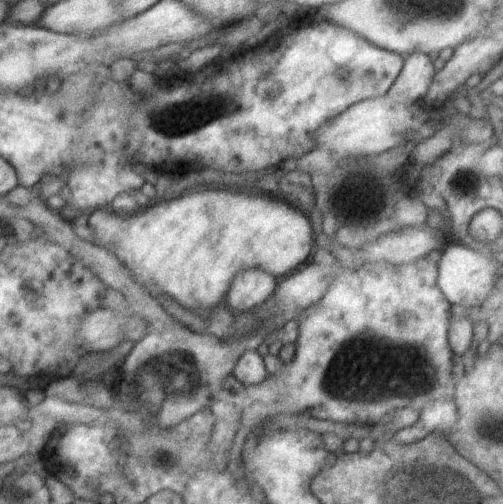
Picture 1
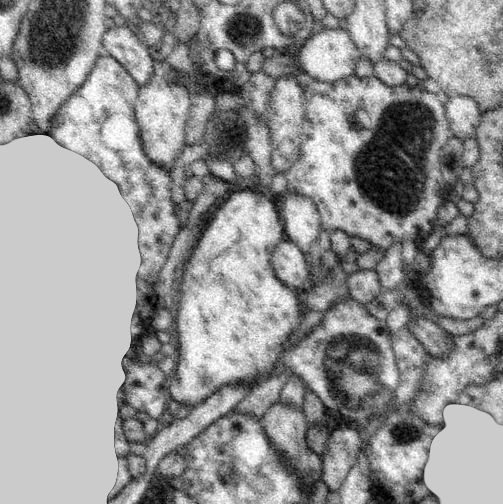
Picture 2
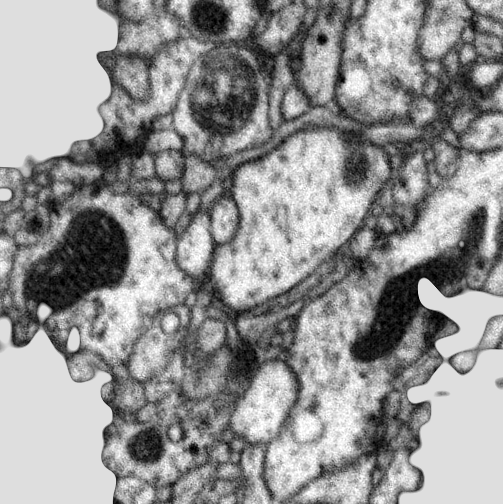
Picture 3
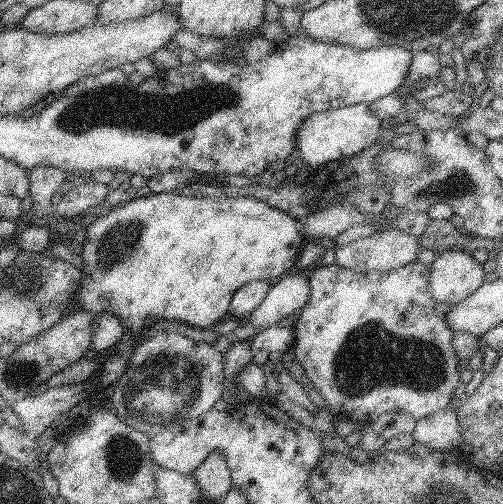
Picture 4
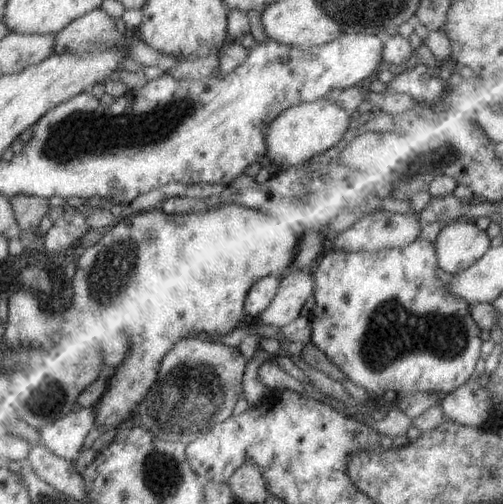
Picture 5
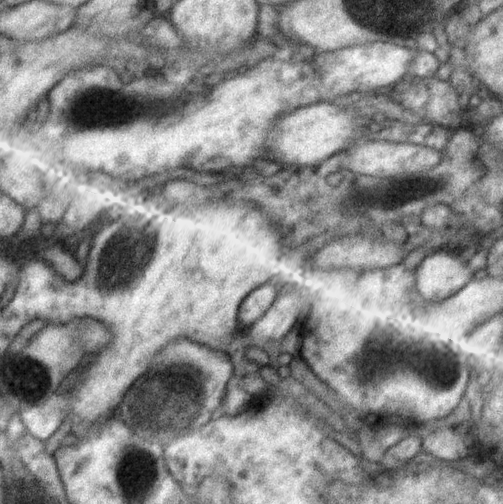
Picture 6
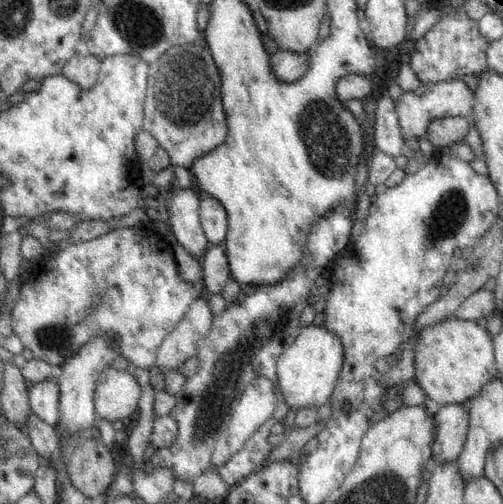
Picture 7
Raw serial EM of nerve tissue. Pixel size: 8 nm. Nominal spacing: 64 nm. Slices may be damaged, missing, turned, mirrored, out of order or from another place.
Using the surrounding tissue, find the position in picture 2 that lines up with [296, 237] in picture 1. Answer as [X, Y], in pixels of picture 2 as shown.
[249, 205]

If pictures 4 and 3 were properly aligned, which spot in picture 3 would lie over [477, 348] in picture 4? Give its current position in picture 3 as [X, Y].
[22, 338]

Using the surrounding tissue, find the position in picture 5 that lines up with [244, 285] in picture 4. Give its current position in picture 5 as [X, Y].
[255, 281]

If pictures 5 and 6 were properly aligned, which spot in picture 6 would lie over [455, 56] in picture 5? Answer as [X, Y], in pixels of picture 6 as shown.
[478, 78]

